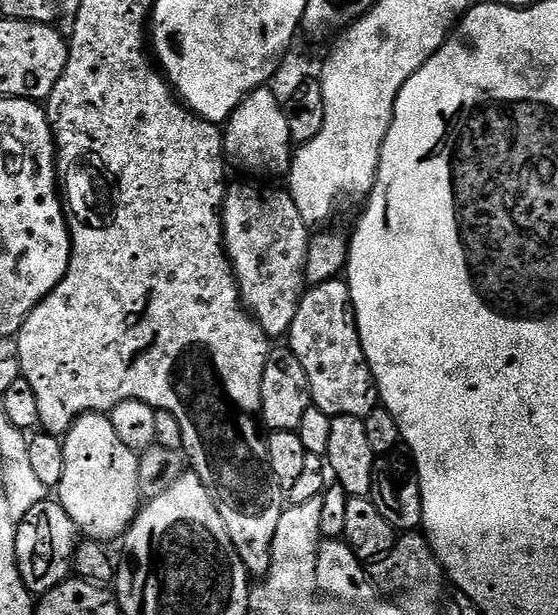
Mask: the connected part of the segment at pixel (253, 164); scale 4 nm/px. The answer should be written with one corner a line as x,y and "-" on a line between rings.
270,86
257,88
252,95
241,101
223,131
223,153
243,171
251,175
283,175
291,169
293,144
289,133
289,121
285,121
283,103
271,92

